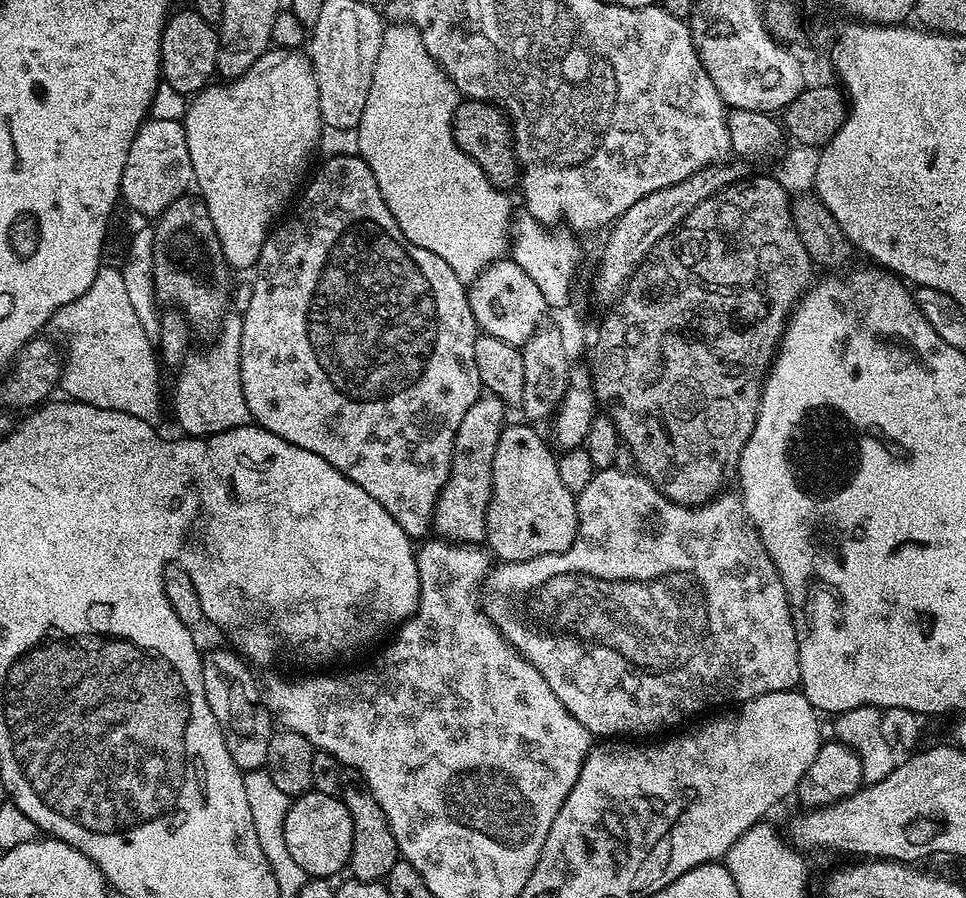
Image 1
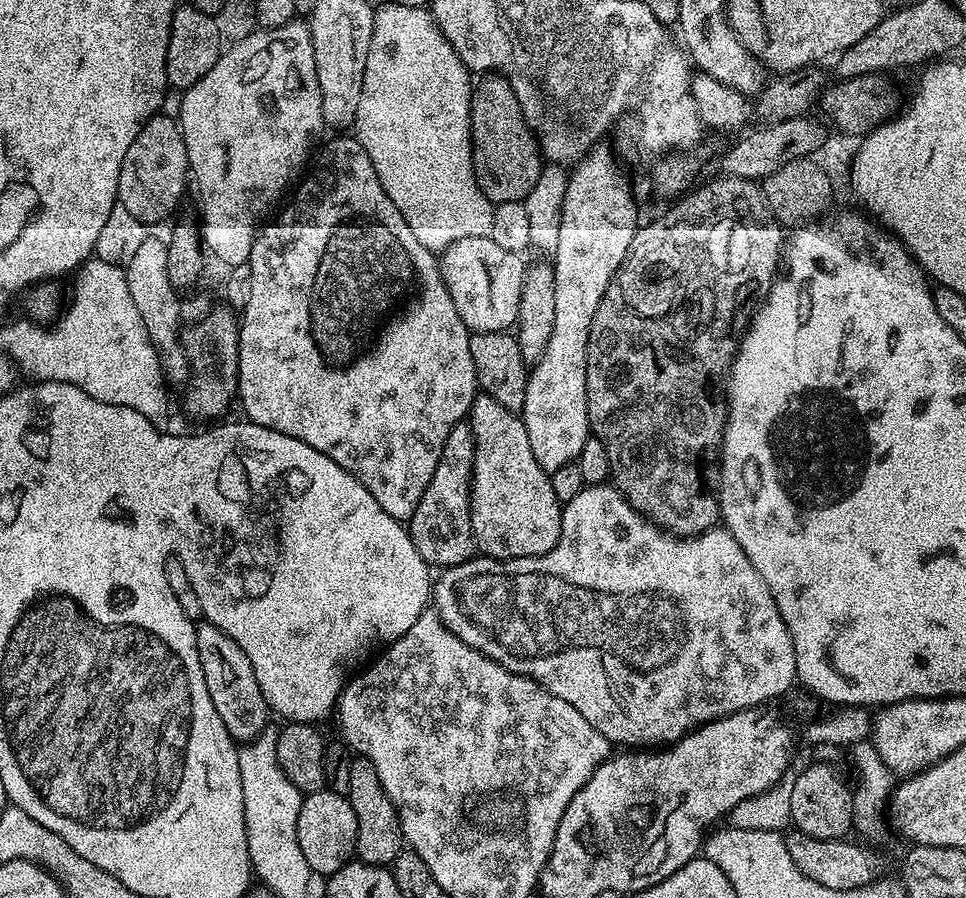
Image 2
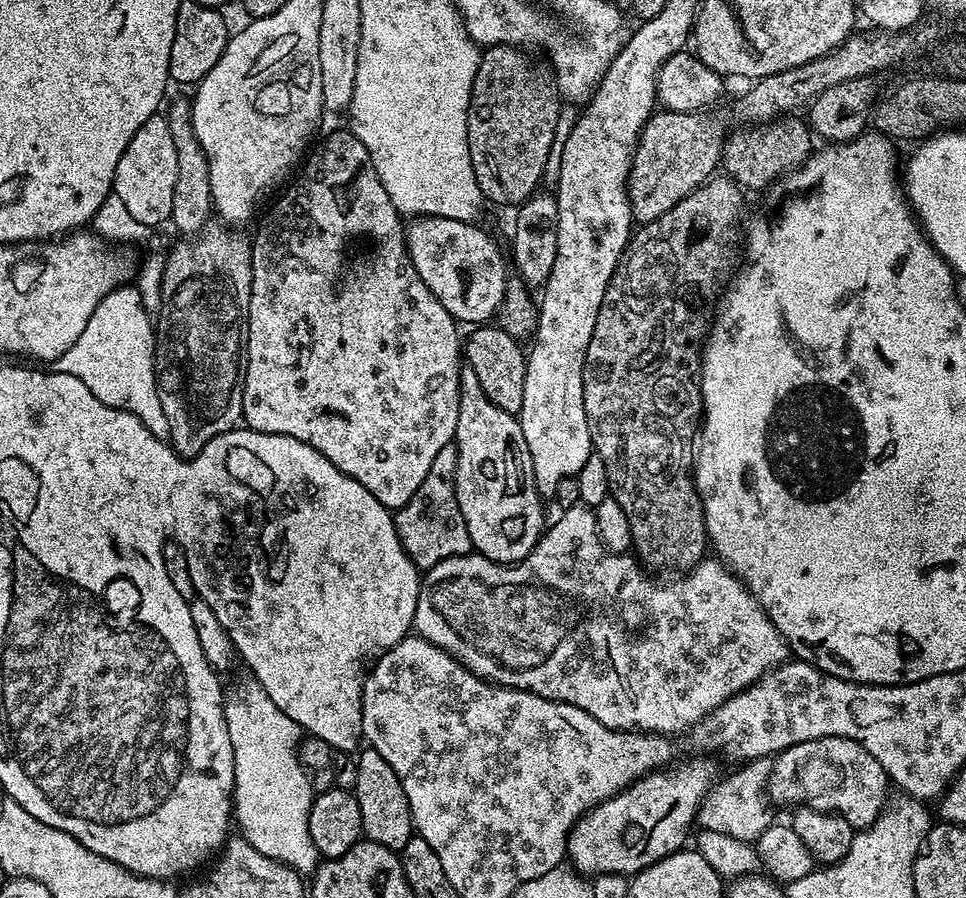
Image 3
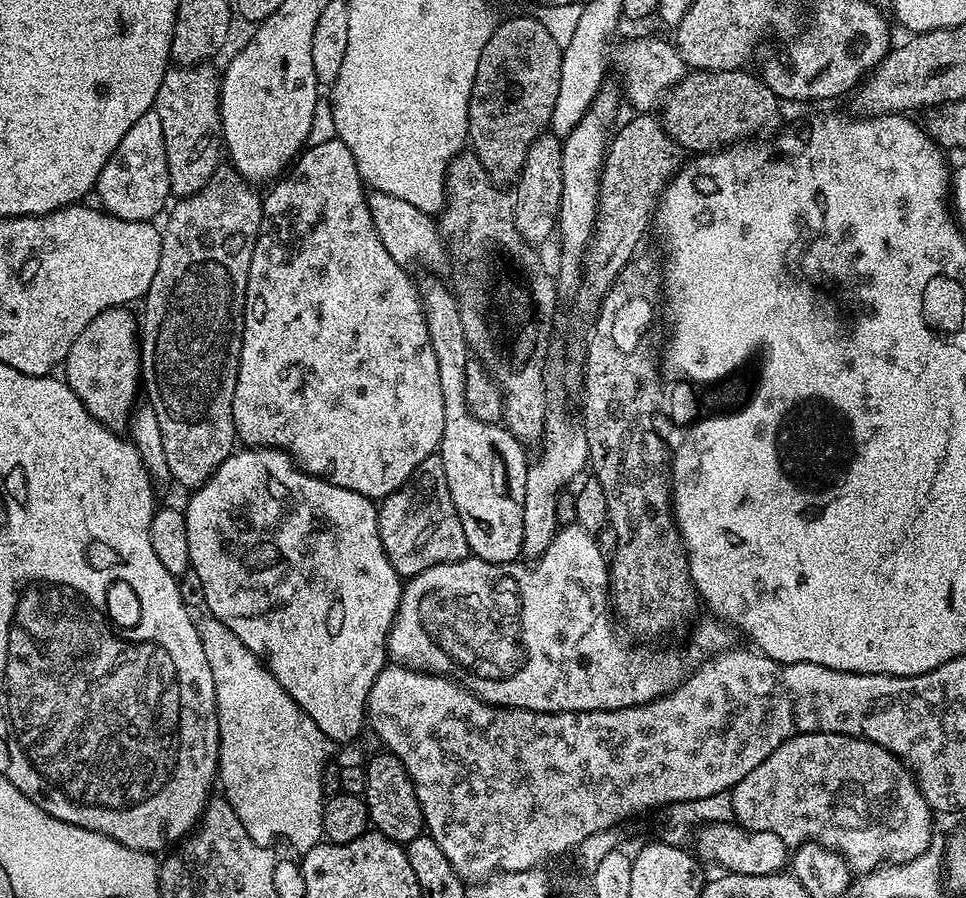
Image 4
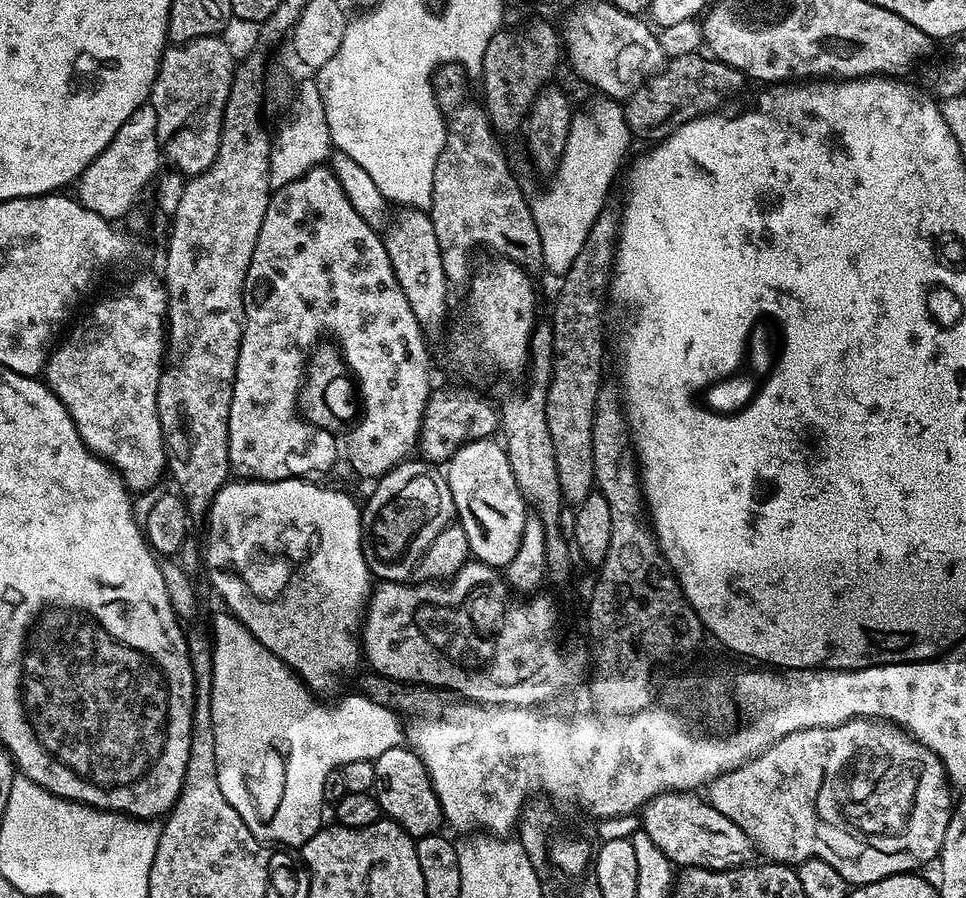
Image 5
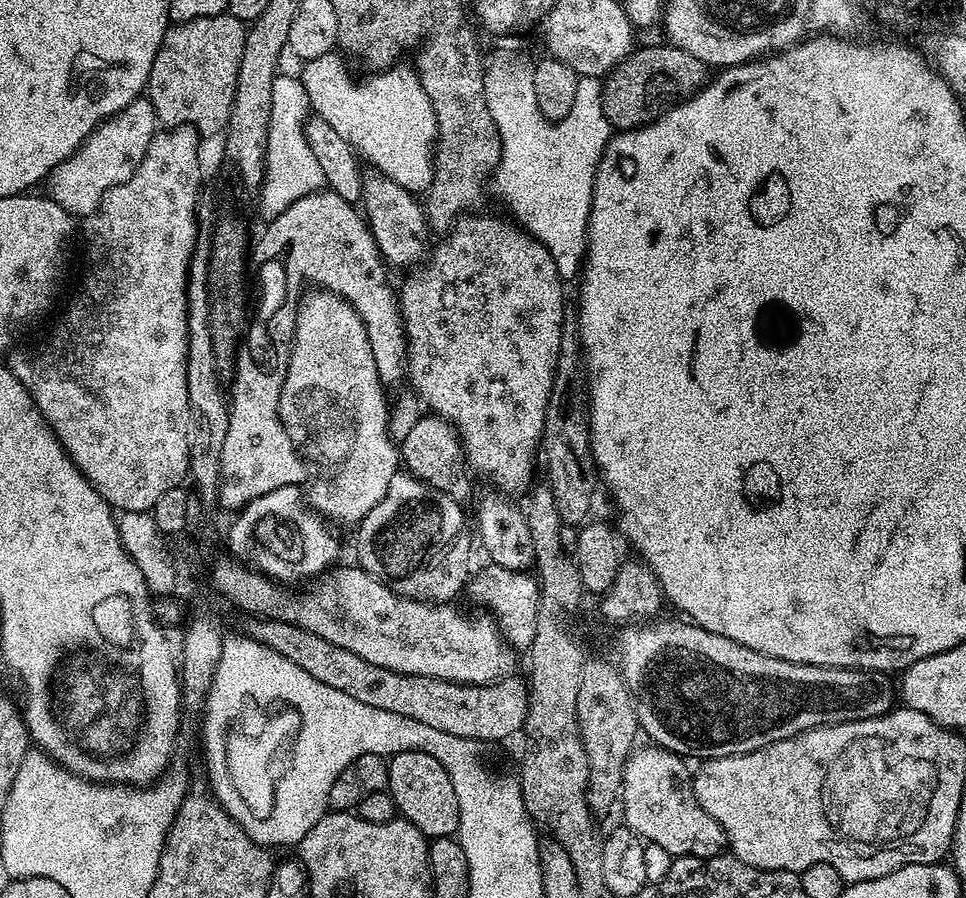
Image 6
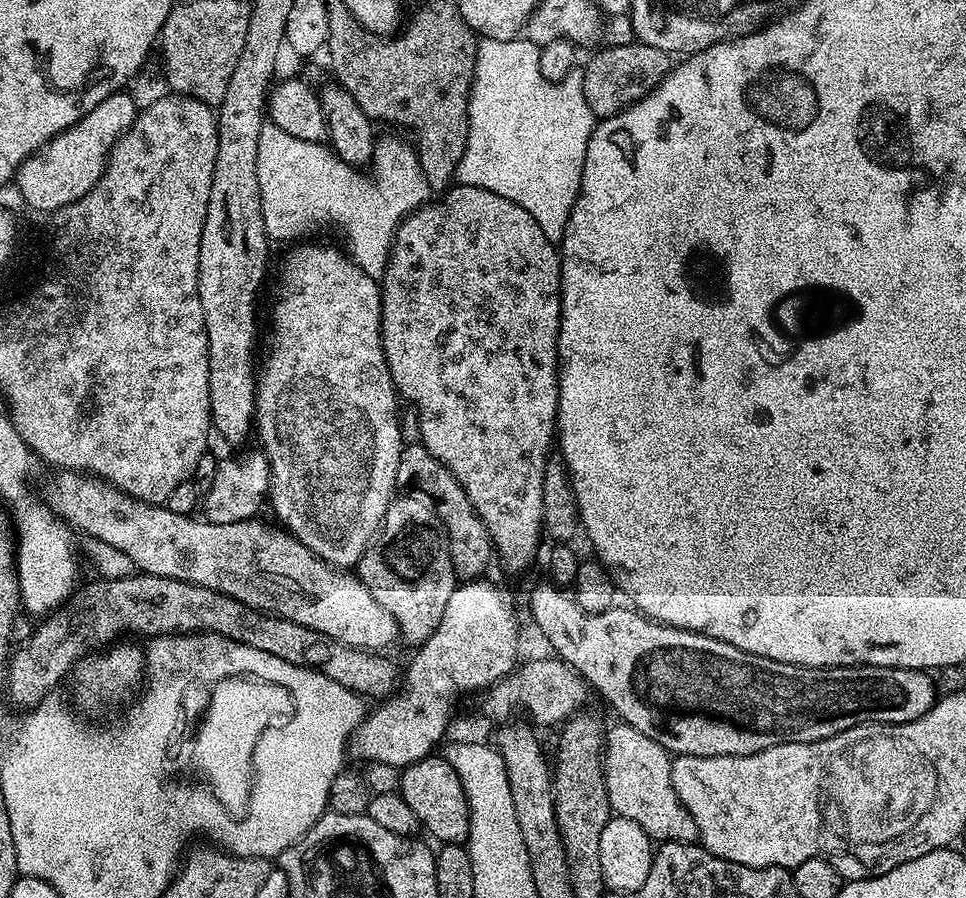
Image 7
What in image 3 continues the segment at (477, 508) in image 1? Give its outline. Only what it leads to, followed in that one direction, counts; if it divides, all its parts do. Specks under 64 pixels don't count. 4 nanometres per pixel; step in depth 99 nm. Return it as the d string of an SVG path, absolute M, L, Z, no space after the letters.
M455 443L442 446L442 450L438 450L438 455L434 458L434 466L430 466L430 474L426 474L422 486L414 490L414 498L410 498L406 506L395 509L398 538L406 554L421 570L438 566L438 562L446 558L467 556L473 551L470 534L466 530L466 518L462 518L462 510L456 497L457 466Z

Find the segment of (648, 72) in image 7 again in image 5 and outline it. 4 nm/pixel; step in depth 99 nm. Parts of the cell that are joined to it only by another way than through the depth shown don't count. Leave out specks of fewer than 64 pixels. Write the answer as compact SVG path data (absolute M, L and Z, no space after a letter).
M692 52L674 57L654 76L648 77L640 89L623 105L624 117L633 137L640 136L647 142L659 142L669 136L678 126L690 122L707 112L717 111L723 100L728 100L743 84L746 77L737 68L721 60L703 58Z

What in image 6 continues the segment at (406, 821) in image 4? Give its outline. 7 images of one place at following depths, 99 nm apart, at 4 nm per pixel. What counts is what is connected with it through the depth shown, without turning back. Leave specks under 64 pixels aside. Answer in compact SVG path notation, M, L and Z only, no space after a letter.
M400 752L388 760L388 790L396 803L397 813L410 821L425 838L437 836L455 837L460 827L458 797L454 794L454 782L450 774L425 752Z

